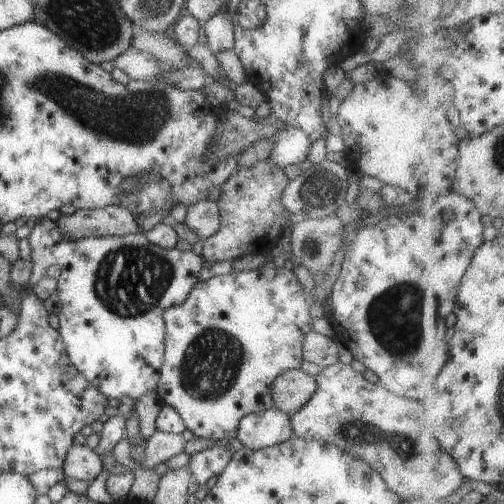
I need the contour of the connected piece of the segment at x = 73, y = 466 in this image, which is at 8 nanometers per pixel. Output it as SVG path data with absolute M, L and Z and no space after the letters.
M77 440L68 449L63 464L66 477L88 480L90 483L100 474L102 468L101 456L81 440Z

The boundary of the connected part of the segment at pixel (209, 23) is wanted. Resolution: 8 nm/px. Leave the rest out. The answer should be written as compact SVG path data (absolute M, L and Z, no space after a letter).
M218 12L202 24L208 38L207 46L214 54L232 49L235 45L233 24L234 20L228 12Z

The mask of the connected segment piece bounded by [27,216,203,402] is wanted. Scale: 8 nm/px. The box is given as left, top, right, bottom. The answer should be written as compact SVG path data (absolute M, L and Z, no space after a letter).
M44 216L35 221L34 226L28 236L31 244L31 262L32 273L29 278L30 283L35 280L40 280L46 275L46 270L49 266L60 266L62 268L60 277L57 280L57 289L60 302L62 302L62 310L60 310L59 322L60 330L58 331L65 342L66 352L72 361L72 364L84 375L84 378L94 385L106 398L130 397L135 402L147 392L155 392L157 384L161 377L161 366L163 365L163 356L165 353L165 338L166 327L163 319L164 311L174 305L183 303L190 294L192 287L198 282L198 275L202 270L202 258L193 251L179 250L174 247L170 250L162 248L161 246L152 244L144 234L130 233L125 235L106 235L103 237L84 237L81 239L64 240L64 236L58 232L57 224L54 221Z

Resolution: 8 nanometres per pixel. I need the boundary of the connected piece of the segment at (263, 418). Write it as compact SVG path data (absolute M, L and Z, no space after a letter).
M276 408L244 415L238 423L236 438L250 450L283 443L294 435L289 417Z

